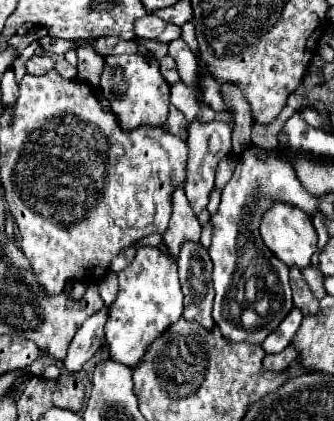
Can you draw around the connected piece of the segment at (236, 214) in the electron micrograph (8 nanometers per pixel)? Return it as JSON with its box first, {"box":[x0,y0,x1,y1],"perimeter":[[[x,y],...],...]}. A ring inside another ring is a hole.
{"box":[209,148,317,344],"perimeter":[[[247,148],[237,160],[233,178],[221,192],[217,214],[211,216],[213,236],[209,256],[213,262],[211,278],[215,288],[213,320],[225,340],[261,344],[293,308],[289,268],[275,260],[273,252],[267,250],[259,236],[261,216],[275,202],[291,202],[311,216],[317,214],[317,196],[301,186],[291,160],[279,156],[275,150],[267,160],[257,160],[253,148]]]}

